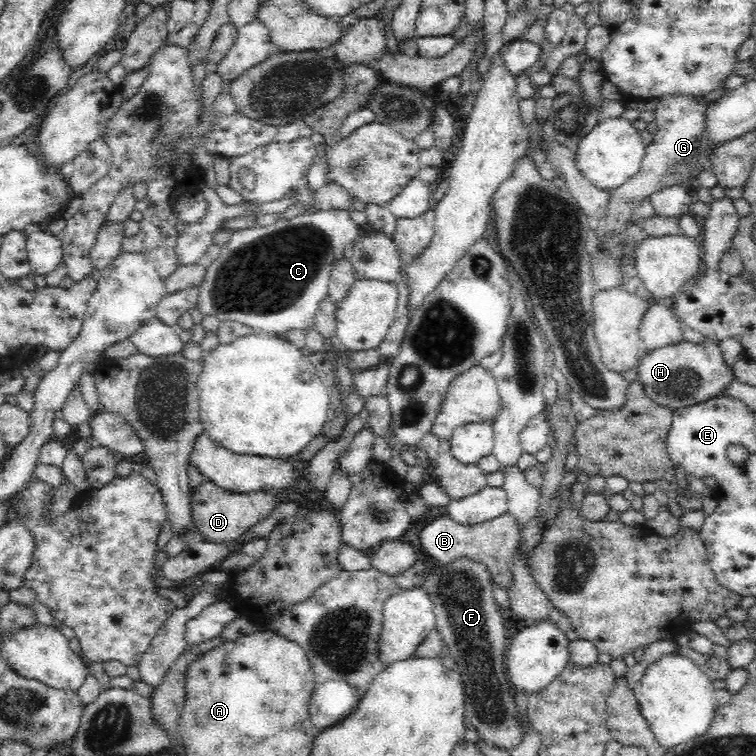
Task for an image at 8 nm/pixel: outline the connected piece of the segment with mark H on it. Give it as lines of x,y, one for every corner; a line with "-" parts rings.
704,337
702,342
685,342
682,340
649,351
646,356
642,357
642,360
634,370
638,371
638,384
646,389
648,396
654,399
656,403
670,406
673,409
719,397
724,394
728,386
736,379
733,365
728,364
728,361
724,360
724,351
722,351
720,343
708,337

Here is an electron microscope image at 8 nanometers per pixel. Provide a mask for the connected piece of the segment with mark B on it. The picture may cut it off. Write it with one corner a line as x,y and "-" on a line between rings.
506,512
493,520
463,526
449,517
438,518
426,526
420,534
420,548
434,563
472,561
482,565
494,581
506,588
509,579
510,553
518,544
519,519

